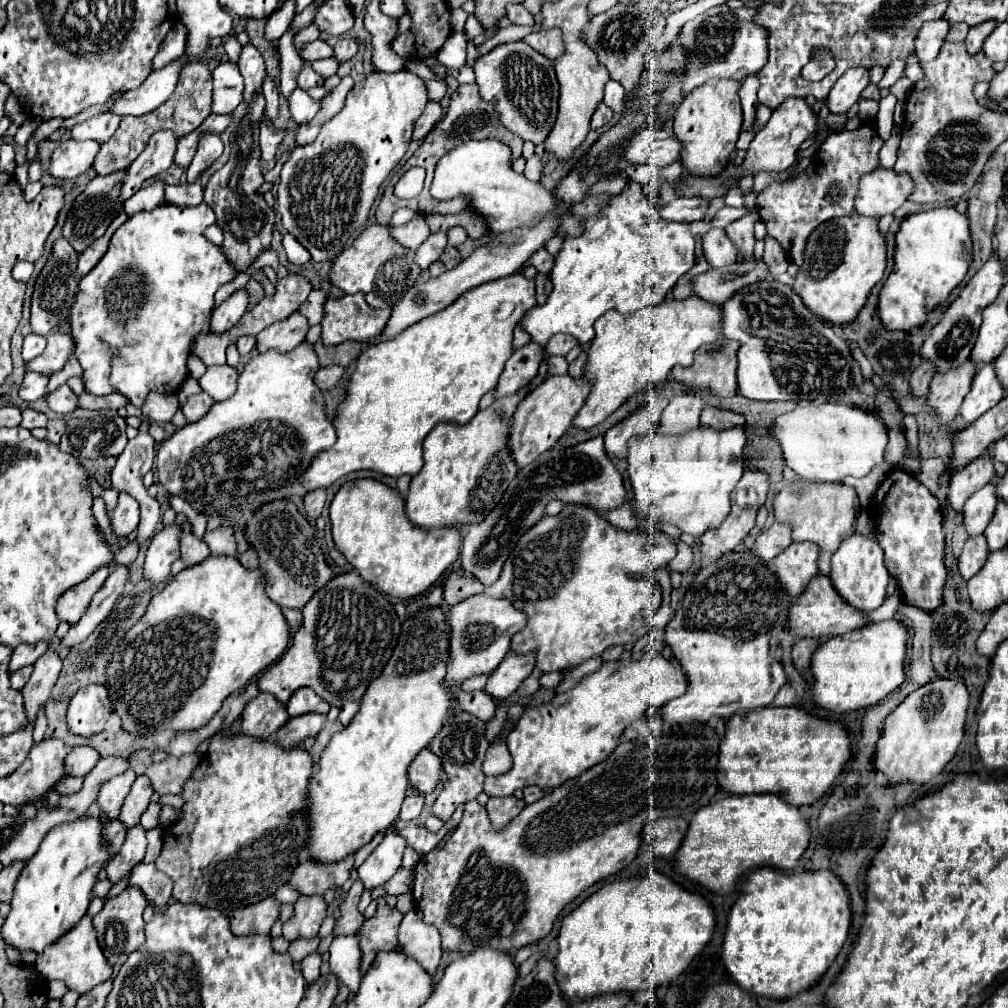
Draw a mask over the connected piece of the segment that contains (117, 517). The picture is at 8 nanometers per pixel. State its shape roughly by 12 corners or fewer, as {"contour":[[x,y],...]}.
{"contour":[[119,492],[111,532],[127,538],[137,530],[139,504]]}

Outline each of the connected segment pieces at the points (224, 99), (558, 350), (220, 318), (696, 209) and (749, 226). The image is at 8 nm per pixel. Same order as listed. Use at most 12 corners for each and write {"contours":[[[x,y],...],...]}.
{"contours":[[[237,64],[212,71],[212,113],[231,114],[243,100]],[[555,334],[547,352],[565,356],[579,344],[573,336]],[[233,292],[211,316],[211,334],[223,334],[245,314],[249,296]],[[675,198],[655,206],[665,220],[703,220],[703,198]],[[757,214],[731,222],[725,232],[739,256],[753,256]]]}

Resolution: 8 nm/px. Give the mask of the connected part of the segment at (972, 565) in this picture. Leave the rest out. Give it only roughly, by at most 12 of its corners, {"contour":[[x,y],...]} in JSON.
{"contour":[[983,534],[969,538],[957,560],[963,580],[983,568],[989,550]]}

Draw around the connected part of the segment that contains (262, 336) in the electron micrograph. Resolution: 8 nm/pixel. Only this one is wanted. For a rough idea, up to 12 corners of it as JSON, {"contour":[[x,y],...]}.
{"contour":[[299,312],[257,334],[259,352],[291,352],[305,340]]}

